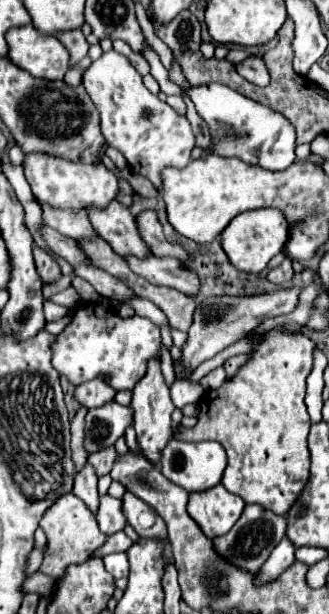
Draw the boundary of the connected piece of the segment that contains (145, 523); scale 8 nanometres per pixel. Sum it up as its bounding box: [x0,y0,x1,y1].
[123,494,171,558]

